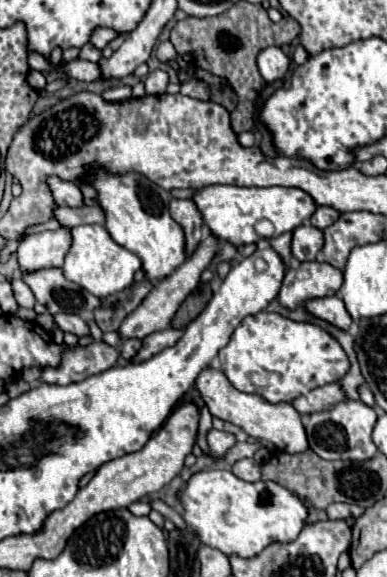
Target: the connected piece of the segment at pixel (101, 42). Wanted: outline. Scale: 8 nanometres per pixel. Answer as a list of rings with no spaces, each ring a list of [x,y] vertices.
[[[95,28],[93,34],[91,34],[91,42],[93,42],[93,46],[103,50],[107,46],[107,42],[113,40],[115,36],[117,36],[117,32],[111,30],[111,28]]]

